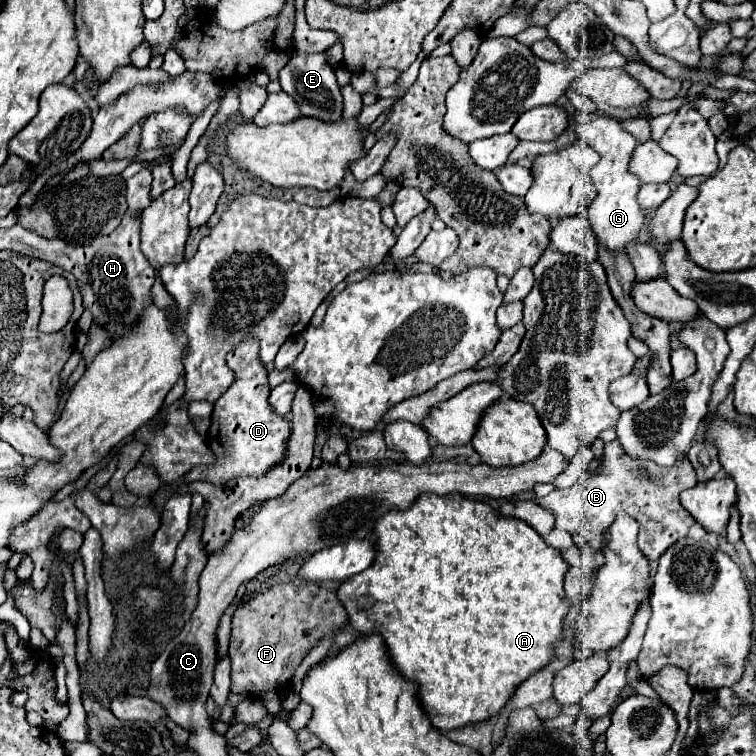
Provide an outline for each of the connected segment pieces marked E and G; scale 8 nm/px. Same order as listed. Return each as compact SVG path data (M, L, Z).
M326 52L318 54L294 54L292 60L280 70L280 84L286 94L290 94L302 116L312 116L324 122L338 122L342 118L342 94L336 82L334 68L328 64Z
M576 112L576 124L578 124L580 138L600 154L600 160L590 170L590 178L598 190L598 196L594 198L588 210L592 230L598 242L604 244L612 254L624 252L626 244L638 238L638 232L644 224L644 214L636 200L640 182L628 170L630 156L636 148L636 138L630 132L626 132L616 118L602 112L590 112L590 114Z

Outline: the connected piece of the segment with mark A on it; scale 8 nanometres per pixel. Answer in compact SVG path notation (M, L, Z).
M422 494L416 498L416 502L406 510L390 510L388 514L380 516L374 524L376 534L376 558L368 566L366 572L348 578L342 582L336 590L338 600L348 612L350 626L360 634L380 634L386 652L390 652L390 662L396 666L396 670L410 682L418 686L418 700L422 710L428 714L430 722L440 730L454 730L462 728L466 724L488 720L490 716L498 714L500 708L508 702L508 698L514 694L516 686L524 682L530 674L538 672L542 666L548 664L552 652L552 644L560 638L564 616L570 610L570 600L564 596L564 574L568 570L568 564L560 556L560 550L550 548L544 538L526 522L518 518L508 518L498 514L488 502L482 500L468 500L462 494L450 494L450 496L436 496L436 494Z

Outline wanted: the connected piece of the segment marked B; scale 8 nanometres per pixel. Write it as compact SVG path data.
M614 440L614 442L608 442L606 446L604 446L604 452L602 452L602 456L600 458L594 458L594 460L600 460L600 472L598 474L592 474L590 470L586 470L570 488L566 488L566 490L554 490L554 492L550 492L548 496L544 496L544 498L540 498L540 506L546 506L548 510L552 510L554 512L554 518L556 518L556 528L562 528L562 530L568 530L568 532L576 532L576 534L580 534L588 544L592 544L596 550L600 550L600 544L602 544L602 534L608 530L608 526L614 522L614 518L616 518L616 514L618 512L628 512L638 524L640 524L640 534L638 534L638 548L644 552L644 556L650 560L650 562L656 562L674 542L678 542L680 538L684 538L686 534L688 534L688 528L694 524L694 518L688 514L688 510L684 508L684 506L680 506L680 492L682 490L686 490L686 488L690 488L690 486L694 486L698 480L696 480L696 472L694 472L694 468L692 468L692 464L688 462L688 458L686 456L680 456L672 466L668 466L668 468L664 468L664 466L658 466L658 464L654 464L654 462L650 462L650 460L638 460L638 458L630 458L628 454L626 454L626 450L622 448L622 444L618 442L618 440Z

